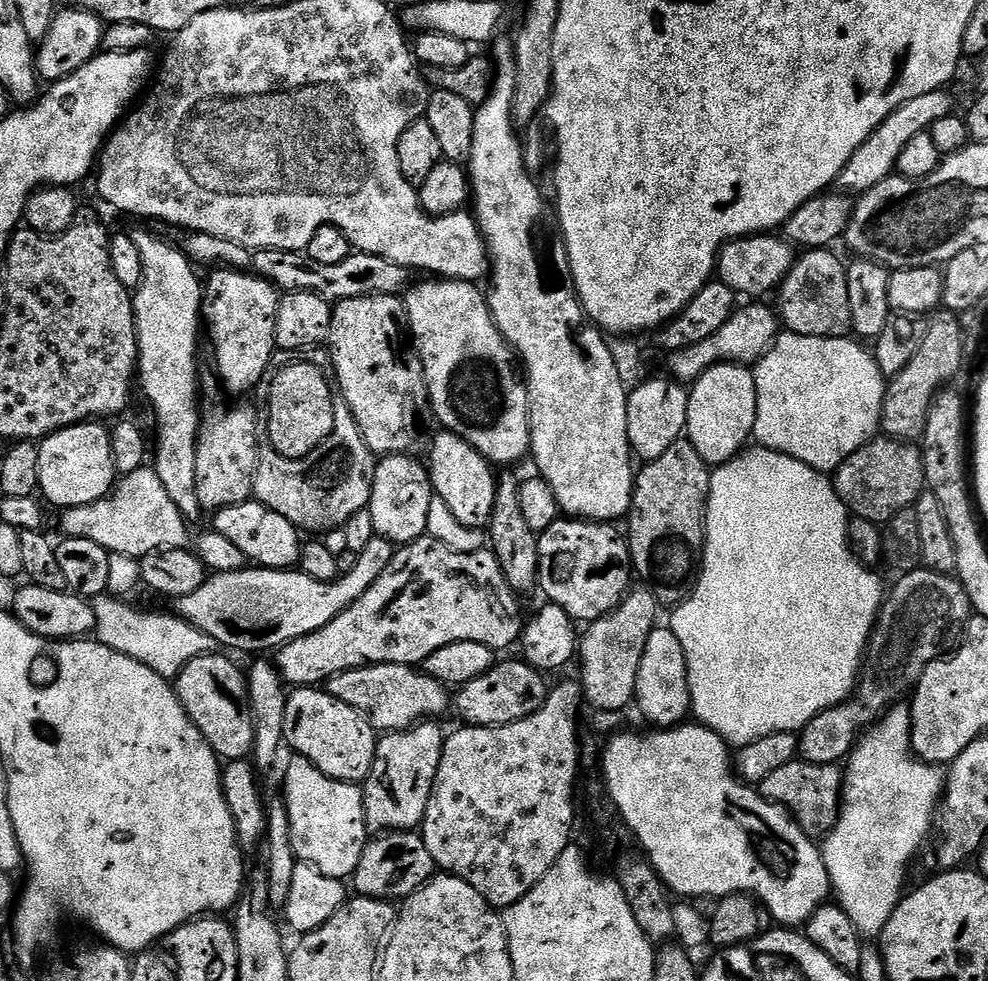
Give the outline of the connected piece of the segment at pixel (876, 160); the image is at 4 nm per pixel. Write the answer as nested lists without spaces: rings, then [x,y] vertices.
[[[948,90],[910,98],[910,102],[898,106],[898,110],[890,114],[890,118],[886,118],[886,122],[882,122],[882,126],[878,126],[878,130],[874,130],[874,134],[870,134],[870,138],[866,138],[862,146],[858,146],[858,150],[854,150],[850,162],[842,170],[838,181],[839,187],[848,194],[869,192],[874,186],[878,186],[878,182],[896,172],[898,154],[902,154],[902,149],[908,143],[918,138],[918,134],[931,130],[940,118],[953,115],[953,112],[952,96]]]

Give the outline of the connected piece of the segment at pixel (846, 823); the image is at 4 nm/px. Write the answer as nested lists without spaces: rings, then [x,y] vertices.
[[[901,702],[888,709],[863,736],[856,742],[851,756],[846,761],[846,775],[842,780],[842,807],[840,810],[840,818],[832,828],[831,832],[822,840],[822,851],[824,861],[826,862],[826,870],[828,877],[832,883],[832,892],[834,893],[835,903],[839,904],[842,910],[846,910],[846,914],[850,914],[850,922],[854,922],[854,926],[858,930],[858,934],[865,941],[872,942],[880,937],[882,930],[886,926],[886,922],[890,918],[890,914],[894,914],[894,910],[900,905],[902,897],[905,895],[904,879],[908,876],[908,867],[912,864],[912,859],[920,852],[920,847],[925,847],[926,841],[929,839],[930,833],[934,828],[934,821],[938,815],[938,805],[941,803],[946,787],[946,772],[943,767],[935,764],[925,764],[922,760],[916,759],[916,754],[912,750],[912,710],[907,703]]]

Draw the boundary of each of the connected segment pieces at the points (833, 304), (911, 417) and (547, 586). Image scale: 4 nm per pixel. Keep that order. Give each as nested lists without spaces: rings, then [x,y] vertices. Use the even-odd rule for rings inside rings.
[[[813,248],[805,251],[793,264],[790,274],[786,274],[778,289],[778,315],[783,327],[794,334],[814,338],[847,337],[852,332],[847,277],[845,261],[840,261],[832,250]]]
[[[940,310],[931,319],[927,321],[928,329],[922,338],[922,346],[918,354],[910,358],[910,366],[906,366],[902,374],[893,376],[887,381],[880,419],[883,435],[887,439],[905,442],[923,441],[926,422],[937,392],[947,385],[944,384],[947,380],[952,380],[959,374],[961,365],[965,365],[963,330],[959,315]]]
[[[561,518],[539,533],[539,591],[548,595],[547,603],[562,606],[572,620],[591,622],[610,615],[633,587],[632,555],[627,539],[616,528],[612,522]]]

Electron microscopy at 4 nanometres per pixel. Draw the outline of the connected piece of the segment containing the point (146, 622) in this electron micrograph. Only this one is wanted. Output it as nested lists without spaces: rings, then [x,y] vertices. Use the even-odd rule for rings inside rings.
[[[118,554],[110,555],[110,582],[108,592],[91,597],[94,610],[96,631],[94,633],[97,643],[106,645],[108,649],[118,650],[127,657],[134,657],[136,661],[150,666],[152,670],[167,680],[175,679],[182,669],[194,658],[211,655],[217,651],[216,640],[210,638],[205,632],[197,630],[179,616],[170,613],[150,612],[130,606],[114,597],[124,596],[132,592],[141,583],[140,560],[134,556]]]

